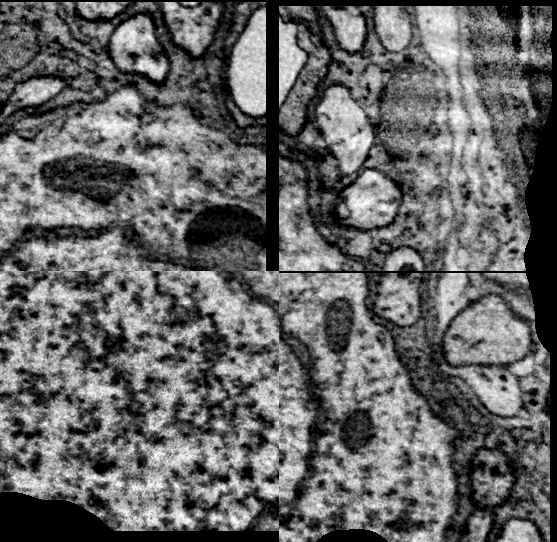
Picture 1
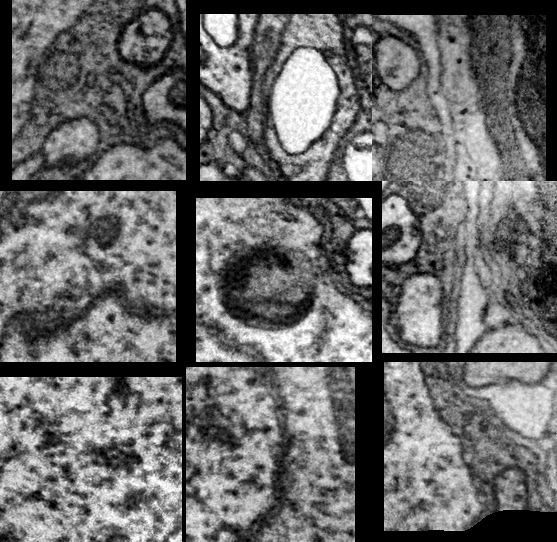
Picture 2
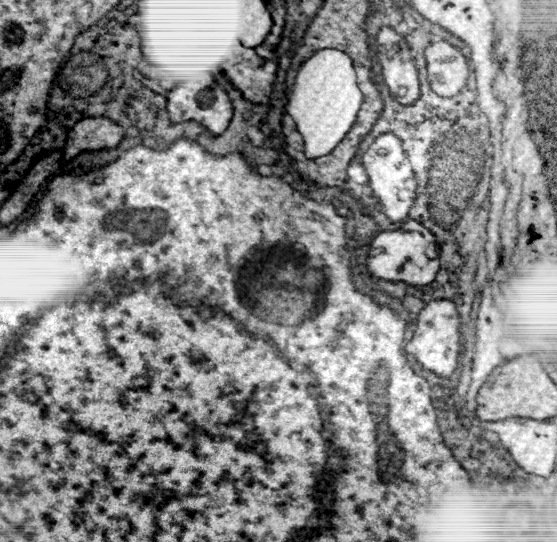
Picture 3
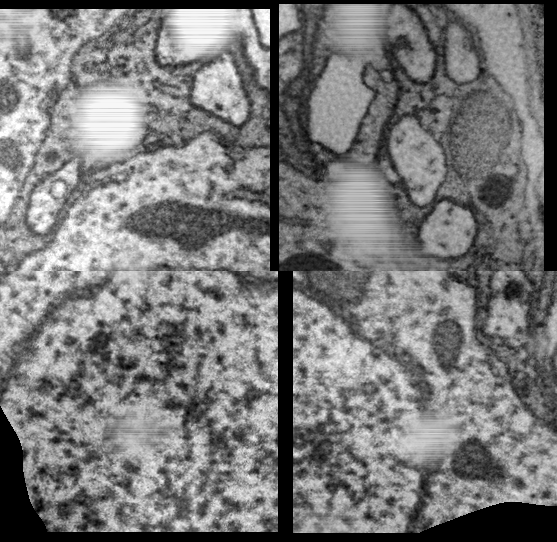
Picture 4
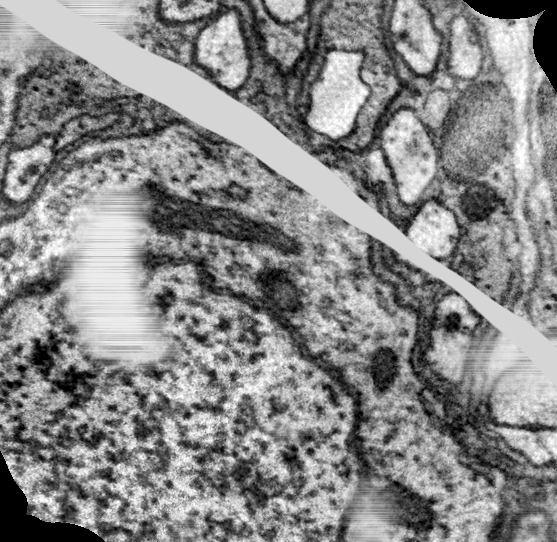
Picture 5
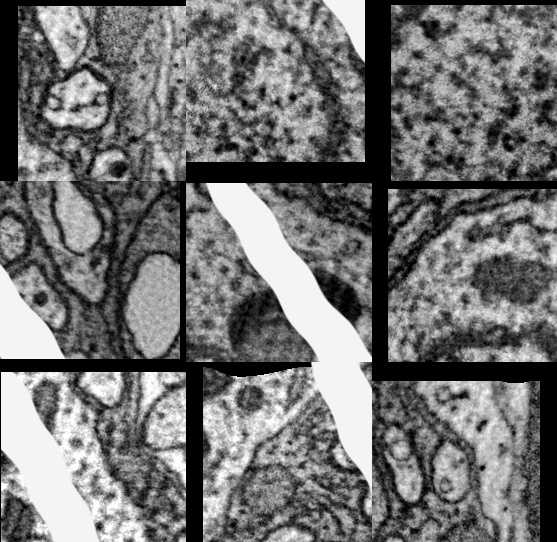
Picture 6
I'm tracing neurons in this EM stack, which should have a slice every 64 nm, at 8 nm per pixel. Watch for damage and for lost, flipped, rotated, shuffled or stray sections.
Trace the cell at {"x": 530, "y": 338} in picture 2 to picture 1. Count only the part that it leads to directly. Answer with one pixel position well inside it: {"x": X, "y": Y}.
{"x": 489, "y": 332}

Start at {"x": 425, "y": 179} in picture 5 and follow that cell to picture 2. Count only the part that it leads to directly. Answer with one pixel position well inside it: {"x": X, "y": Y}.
{"x": 366, "y": 161}

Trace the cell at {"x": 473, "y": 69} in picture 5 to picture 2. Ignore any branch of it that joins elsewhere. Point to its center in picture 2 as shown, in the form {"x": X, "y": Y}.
{"x": 398, "y": 64}

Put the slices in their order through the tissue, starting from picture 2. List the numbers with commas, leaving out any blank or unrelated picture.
2, 3, 6, 1, 4, 5

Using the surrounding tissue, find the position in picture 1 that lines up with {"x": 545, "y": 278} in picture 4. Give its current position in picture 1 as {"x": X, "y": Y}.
{"x": 443, "y": 259}

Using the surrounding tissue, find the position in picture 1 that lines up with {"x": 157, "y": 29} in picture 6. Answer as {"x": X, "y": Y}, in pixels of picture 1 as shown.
{"x": 442, "y": 131}

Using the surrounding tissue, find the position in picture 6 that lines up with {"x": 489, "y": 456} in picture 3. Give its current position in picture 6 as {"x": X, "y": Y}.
{"x": 153, "y": 486}

